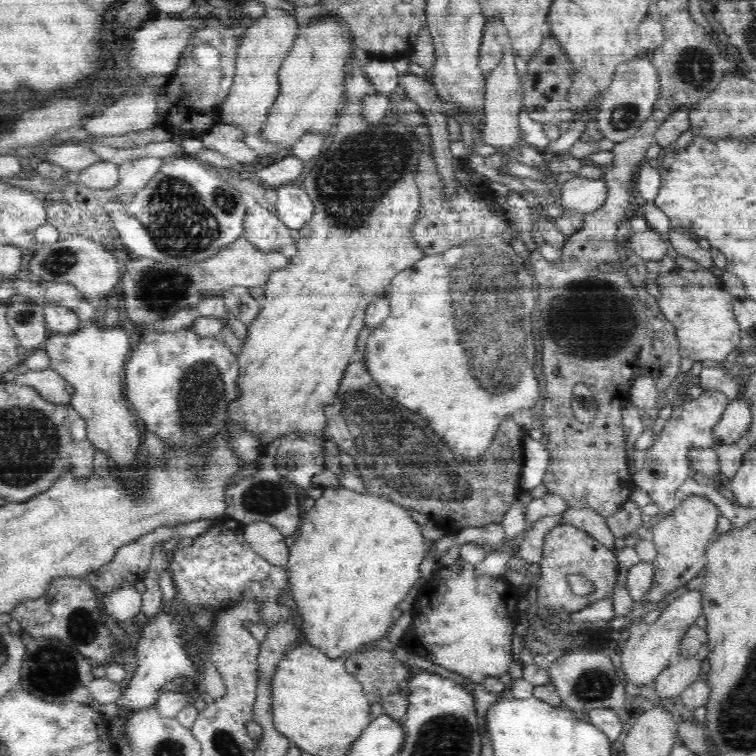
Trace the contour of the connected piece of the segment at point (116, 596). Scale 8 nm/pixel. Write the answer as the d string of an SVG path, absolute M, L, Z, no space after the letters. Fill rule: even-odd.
M135 586L114 587L110 594L100 597L100 604L105 606L108 616L111 615L119 623L122 620L133 619L140 612L142 595Z

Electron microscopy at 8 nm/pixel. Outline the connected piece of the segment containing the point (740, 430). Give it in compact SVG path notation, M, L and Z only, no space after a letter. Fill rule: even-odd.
M737 399L726 408L718 428L716 428L716 446L734 444L747 431L750 426L752 405L748 401Z

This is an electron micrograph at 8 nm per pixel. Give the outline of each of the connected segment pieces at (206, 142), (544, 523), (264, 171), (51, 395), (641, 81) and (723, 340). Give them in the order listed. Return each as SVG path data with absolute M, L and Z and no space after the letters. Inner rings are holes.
M222 122L210 128L202 138L204 148L239 163L250 163L256 158L256 151L244 143L248 135L239 126L230 126Z
M563 513L546 516L546 519L538 518L536 524L532 524L531 529L524 532L524 538L519 544L517 552L520 558L532 562L532 564L540 564L546 533L559 524Z
M292 154L280 156L273 164L264 167L255 173L255 180L271 188L277 188L284 184L300 181L300 172L306 170L303 162Z
M50 368L19 375L15 382L20 386L34 388L34 391L47 402L63 406L71 405L72 395L66 391L66 381Z
M642 54L617 66L610 86L603 92L596 112L596 125L604 139L622 143L634 137L638 128L650 118L659 97L659 76L648 54Z
M672 270L672 274L662 276L656 281L660 284L660 296L655 298L657 306L666 316L667 322L675 328L676 343L679 344L679 352L684 358L695 361L725 362L726 358L736 351L742 338L740 325L735 319L733 302L736 300L730 292L726 292L722 286L704 286L702 282L696 282L692 272L684 270ZM664 282L686 282L664 286Z

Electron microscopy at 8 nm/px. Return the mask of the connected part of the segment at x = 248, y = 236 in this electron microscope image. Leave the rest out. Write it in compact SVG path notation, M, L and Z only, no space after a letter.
M249 206L245 214L244 238L256 248L268 252L294 243L290 229L265 206Z

